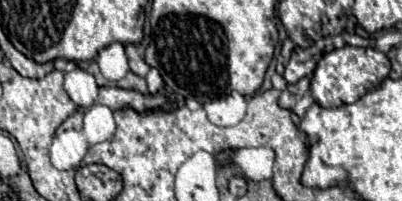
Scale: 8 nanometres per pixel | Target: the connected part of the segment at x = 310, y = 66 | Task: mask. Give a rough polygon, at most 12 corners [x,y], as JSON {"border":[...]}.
{"border":[[332,37],[308,49],[296,47],[286,65],[284,79],[296,83],[310,77],[324,53],[334,49]]}

